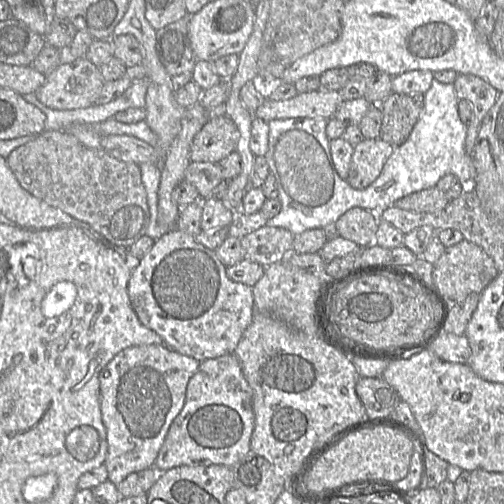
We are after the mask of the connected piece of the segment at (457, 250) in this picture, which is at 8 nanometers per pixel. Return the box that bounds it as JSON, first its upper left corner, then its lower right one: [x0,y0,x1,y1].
[428,239,498,304]

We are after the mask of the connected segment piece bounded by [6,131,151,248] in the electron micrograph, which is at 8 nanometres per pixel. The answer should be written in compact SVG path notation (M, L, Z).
M66 131L42 132L30 142L14 149L6 158L6 162L24 190L86 223L110 243L129 248L147 234L151 221L150 210L137 164L118 160L102 149L86 148Z

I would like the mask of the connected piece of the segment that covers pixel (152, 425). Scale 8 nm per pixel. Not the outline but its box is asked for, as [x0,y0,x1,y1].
[100,345,200,486]

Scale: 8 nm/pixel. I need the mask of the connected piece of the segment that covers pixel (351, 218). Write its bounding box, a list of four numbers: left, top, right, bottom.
[335,207,380,247]

